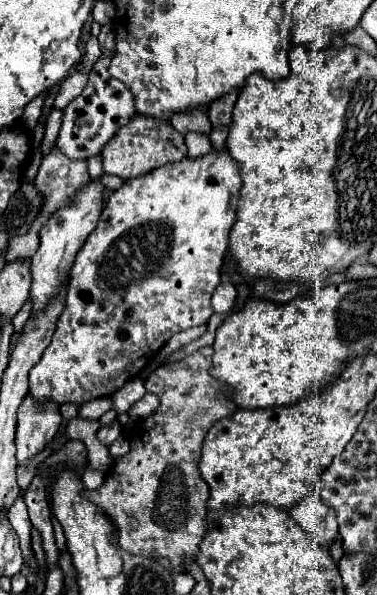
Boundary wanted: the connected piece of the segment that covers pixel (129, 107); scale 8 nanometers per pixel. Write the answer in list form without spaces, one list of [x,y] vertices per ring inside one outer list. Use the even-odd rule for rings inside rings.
[[[109,25],[101,27],[101,33],[97,37],[99,41],[99,49],[101,49],[101,57],[95,61],[93,69],[87,75],[87,85],[83,89],[83,93],[73,99],[65,109],[63,109],[63,123],[55,141],[55,147],[71,159],[89,159],[101,153],[103,145],[119,131],[121,125],[127,125],[133,117],[135,117],[135,107],[133,107],[133,97],[127,91],[127,87],[113,79],[107,71],[109,61],[113,57],[113,49],[115,49],[115,33]]]

